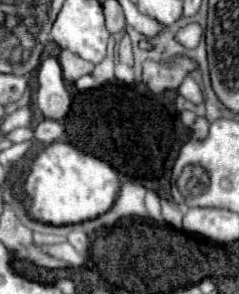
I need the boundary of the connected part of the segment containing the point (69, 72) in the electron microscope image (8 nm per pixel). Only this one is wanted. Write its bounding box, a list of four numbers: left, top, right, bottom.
[60,50,94,82]

